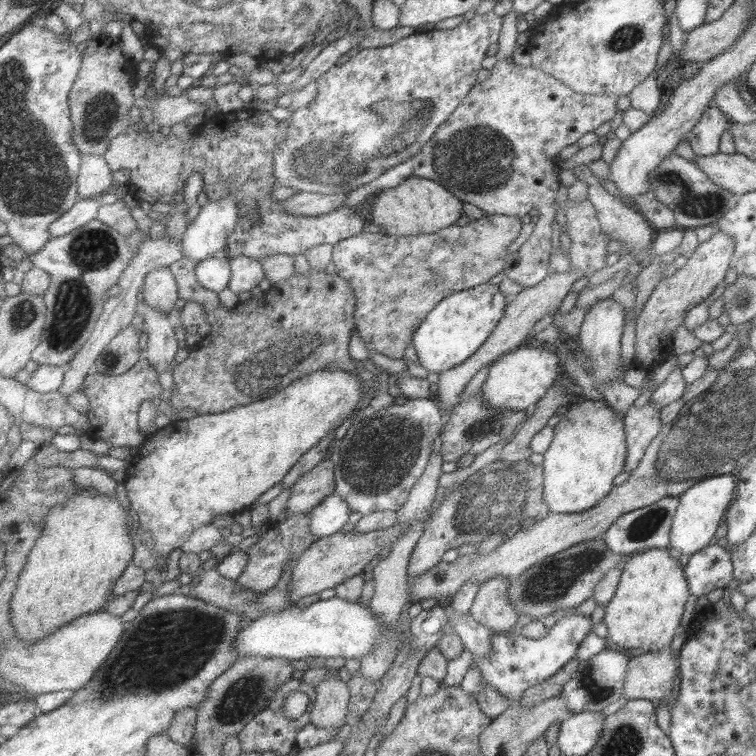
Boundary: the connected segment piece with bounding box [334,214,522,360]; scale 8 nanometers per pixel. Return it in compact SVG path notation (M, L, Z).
M484 214L467 225L451 225L439 232L413 236L393 236L385 232L364 230L334 245L336 274L350 281L357 297L356 326L367 350L393 359L405 358L407 346L414 342L414 334L434 308L457 292L489 283L503 271L506 256L522 228L520 218L506 215Z

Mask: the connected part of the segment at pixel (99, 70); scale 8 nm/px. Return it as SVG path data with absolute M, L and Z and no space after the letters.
M103 32L92 35L83 51L82 69L70 94L74 142L84 158L91 154L104 156L113 141L131 129L129 114L135 108L133 86L138 79L137 62L123 52L118 39Z

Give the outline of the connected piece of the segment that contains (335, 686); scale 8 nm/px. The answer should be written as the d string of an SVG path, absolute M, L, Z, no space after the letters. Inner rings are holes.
M339 667L333 668L316 692L318 698L314 703L311 722L323 729L335 729L346 724L352 693L344 672Z

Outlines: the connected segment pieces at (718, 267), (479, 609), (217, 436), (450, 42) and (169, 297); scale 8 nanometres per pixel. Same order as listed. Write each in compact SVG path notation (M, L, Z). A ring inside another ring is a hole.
M715 227L710 239L698 243L693 253L686 254L687 263L682 268L667 279L660 280L651 290L635 320L635 366L652 371L656 364L663 363L670 356L672 334L678 325L683 324L687 311L723 283L725 273L730 268L733 246L735 243L731 242L731 237Z
M495 576L480 585L470 616L495 634L513 630L518 616L507 598L509 578Z
M322 370L313 372L310 375L304 376L302 379L297 379L291 386L288 388L284 388L283 392L279 392L273 396L264 398L260 401L255 401L251 404L242 405L241 407L235 407L231 411L220 413L220 414L199 414L195 419L181 420L181 421L172 421L162 429L158 429L155 432L155 435L149 436L146 439L146 442L143 444L145 448L145 458L143 458L143 452L139 451L139 454L133 454L135 460L133 460L133 464L131 464L131 468L129 468L129 479L124 483L127 496L130 500L131 508L133 508L138 515L139 525L137 526L135 543L136 552L134 556L134 563L139 566L139 568L145 568L148 575L155 575L158 577L157 569L157 554L161 554L163 559L166 559L169 554L171 554L171 550L177 550L177 548L182 548L183 543L189 540L193 531L197 530L197 528L201 528L201 526L205 526L207 524L211 524L213 522L213 518L217 516L217 514L227 515L240 513L243 509L250 509L252 504L255 504L259 498L261 498L261 494L263 492L267 492L269 488L273 488L275 484L279 484L284 479L284 476L289 474L289 471L303 458L303 455L306 452L309 452L311 448L315 447L316 444L322 442L331 432L337 430L347 418L358 410L361 400L363 398L363 380L361 377L357 375L353 375L351 371L345 370ZM148 536L152 537L152 543L156 545L154 547L155 550L147 550L149 547L148 543L150 542Z
M493 11L474 15L469 21L462 21L453 29L431 29L430 31L414 32L412 35L399 39L392 45L384 47L376 47L369 49L361 49L356 55L349 58L348 61L339 66L333 66L316 82L319 84L319 96L315 102L309 103L306 107L301 107L295 111L288 121L288 130L286 140L278 145L278 151L274 153L274 176L278 182L278 186L286 186L287 188L301 192L313 192L323 195L333 195L343 190L353 192L357 188L373 183L379 176L390 171L391 168L398 167L399 164L405 163L413 156L419 155L423 148L427 147L436 136L438 130L447 123L447 119L451 118L459 105L471 94L475 86L478 86L477 76L483 70L483 58L487 56L487 50L491 44L499 42L499 35L502 28L502 16L494 14Z
M159 268L146 277L143 300L163 313L169 315L175 313L179 288L170 268Z

